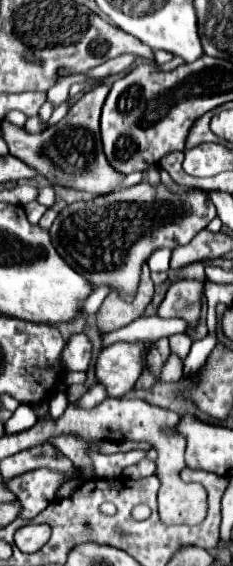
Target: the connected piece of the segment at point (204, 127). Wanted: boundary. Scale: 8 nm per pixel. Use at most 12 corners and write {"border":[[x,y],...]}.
{"border":[[212,111],[204,113],[192,125],[186,149],[204,141],[214,141],[210,131]]}

